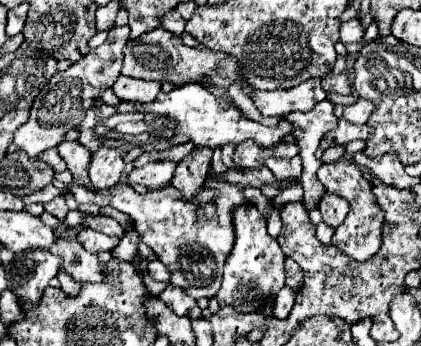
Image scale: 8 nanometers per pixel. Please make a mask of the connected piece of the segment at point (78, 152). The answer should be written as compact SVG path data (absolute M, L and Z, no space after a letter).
M63 141L57 149L59 149L61 159L67 163L67 169L73 175L73 181L89 191L95 191L95 187L91 185L87 177L91 153L87 153L87 149L83 149L83 145L79 145L77 141Z

